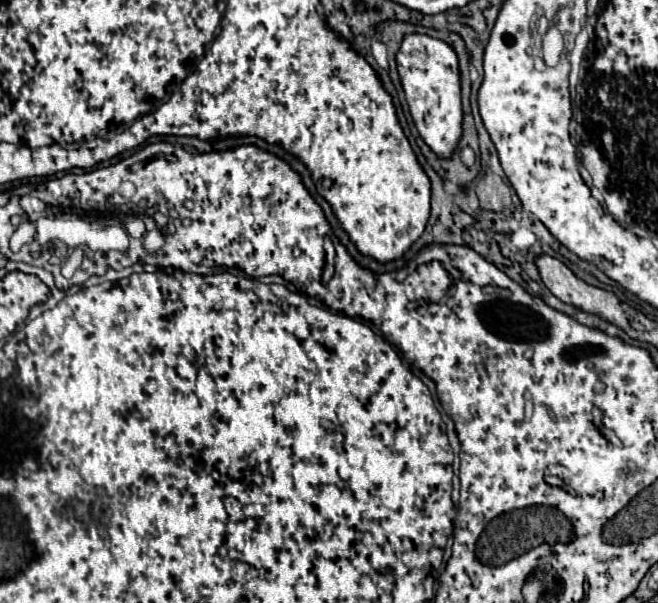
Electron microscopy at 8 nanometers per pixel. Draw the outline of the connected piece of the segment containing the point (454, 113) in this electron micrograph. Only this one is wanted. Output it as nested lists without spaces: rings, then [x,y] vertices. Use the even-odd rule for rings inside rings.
[[[407,35],[403,39],[401,53],[396,57],[396,63],[411,117],[423,141],[435,153],[447,157],[455,149],[457,139],[461,137],[461,115],[463,115],[459,67],[455,51],[439,39],[427,35]]]

